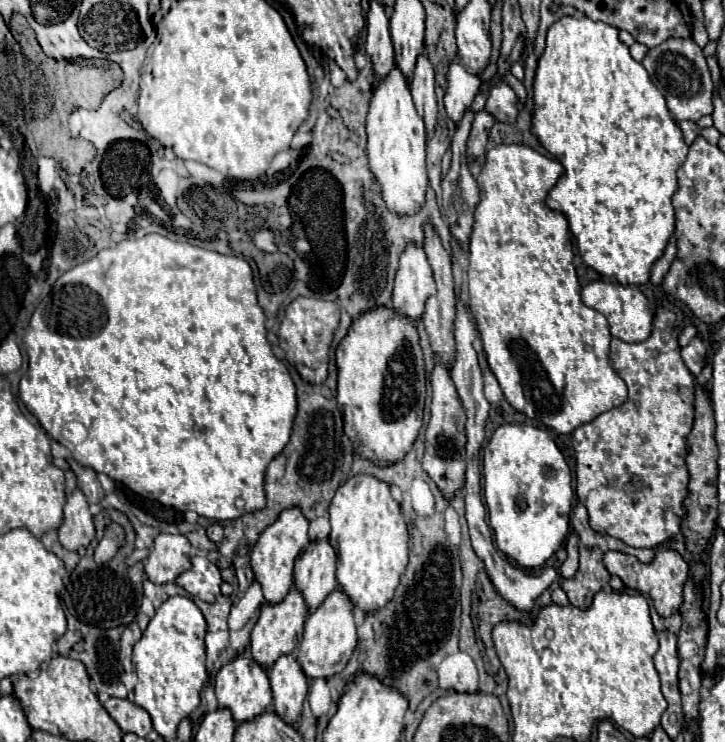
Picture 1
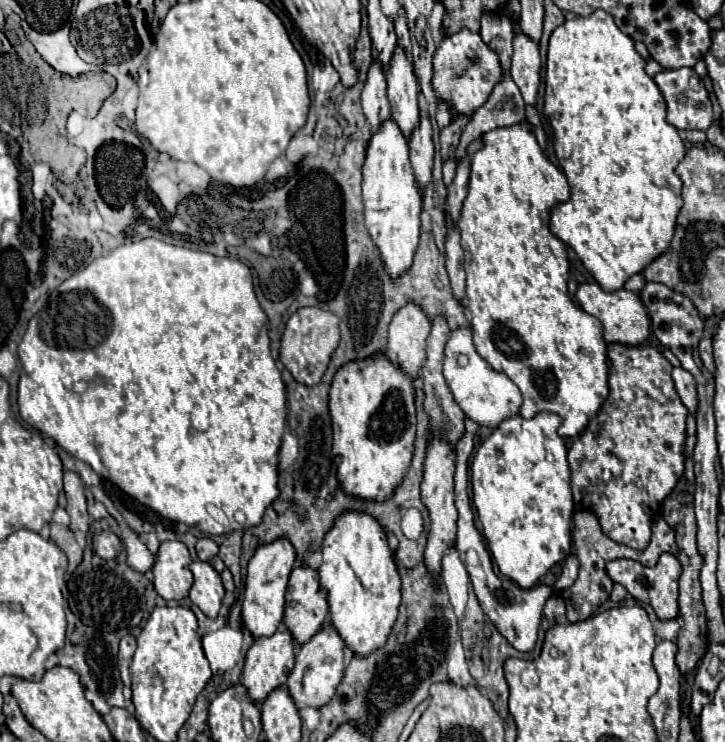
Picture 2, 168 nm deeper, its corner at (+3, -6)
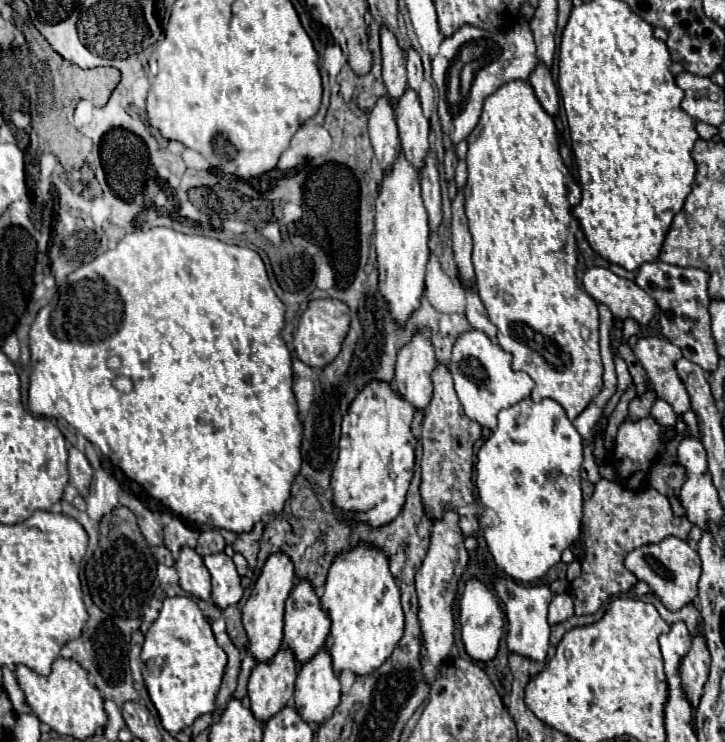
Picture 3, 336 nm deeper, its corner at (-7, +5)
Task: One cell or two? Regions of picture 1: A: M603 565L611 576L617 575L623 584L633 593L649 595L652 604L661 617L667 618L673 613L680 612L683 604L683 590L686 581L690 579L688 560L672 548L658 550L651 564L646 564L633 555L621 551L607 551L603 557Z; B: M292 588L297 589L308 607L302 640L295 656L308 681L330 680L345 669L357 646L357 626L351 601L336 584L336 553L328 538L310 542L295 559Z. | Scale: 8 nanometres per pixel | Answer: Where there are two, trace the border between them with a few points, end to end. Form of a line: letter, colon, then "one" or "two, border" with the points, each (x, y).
A: one
B: two, border (338, 588), (317, 608), (308, 613)

